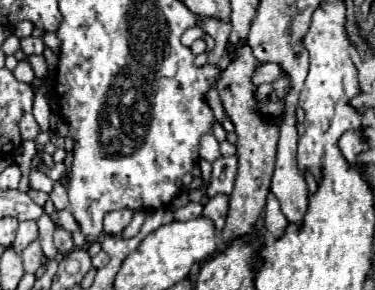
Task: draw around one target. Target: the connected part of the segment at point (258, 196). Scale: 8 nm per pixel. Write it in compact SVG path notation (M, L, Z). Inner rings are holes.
M241 40L241 46L237 46L237 50L233 52L231 64L223 70L223 74L217 82L217 92L221 96L223 108L235 126L237 158L239 158L235 186L233 186L233 192L229 196L229 216L227 216L227 224L223 230L225 244L229 244L237 236L245 236L245 234L253 232L255 224L259 222L259 218L263 214L273 168L275 168L275 150L277 150L279 130L275 124L269 122L267 116L263 116L259 112L257 98L255 98L257 86L251 82L259 64L261 62L253 56L253 50L247 44L247 40Z

